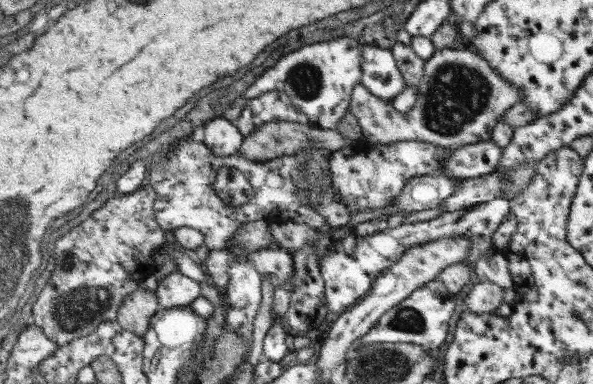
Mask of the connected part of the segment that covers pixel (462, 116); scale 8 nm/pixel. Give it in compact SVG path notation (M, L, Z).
M445 48L437 50L426 60L425 75L420 83L417 101L410 112L399 112L391 105L391 101L373 95L363 84L354 87L350 111L356 117L364 137L375 144L392 144L397 142L427 142L441 147L460 147L486 142L491 139L493 129L502 115L510 107L524 98L518 85L508 82L495 71L491 64L478 53L467 49Z

